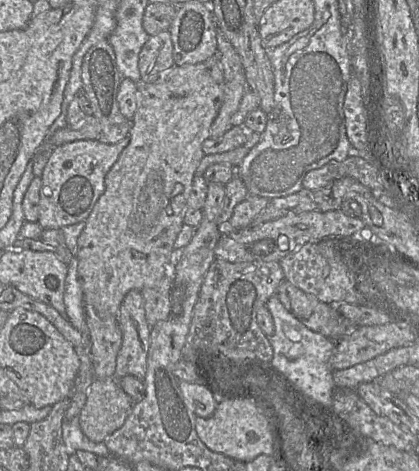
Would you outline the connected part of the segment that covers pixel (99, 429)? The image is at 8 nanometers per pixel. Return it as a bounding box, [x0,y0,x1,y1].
[78,379,133,442]

